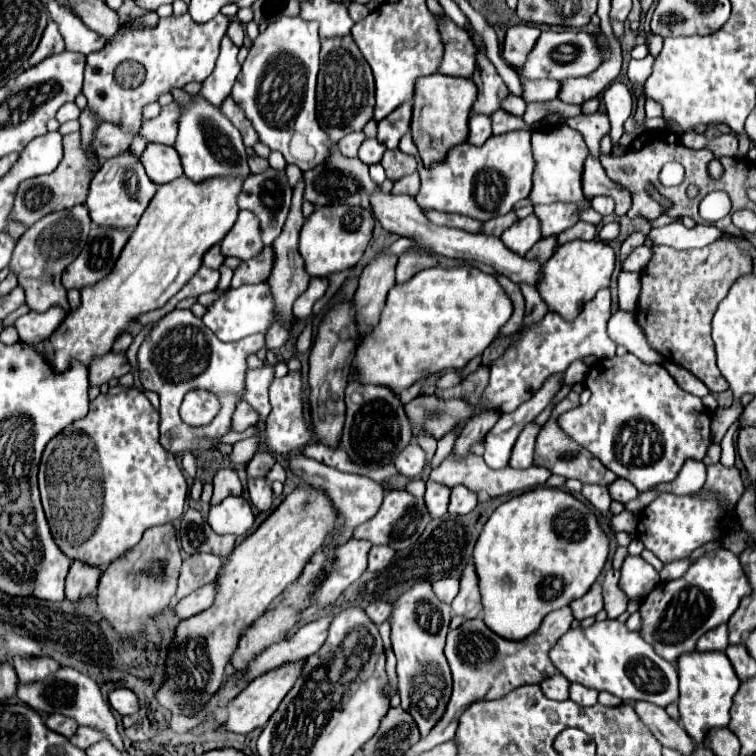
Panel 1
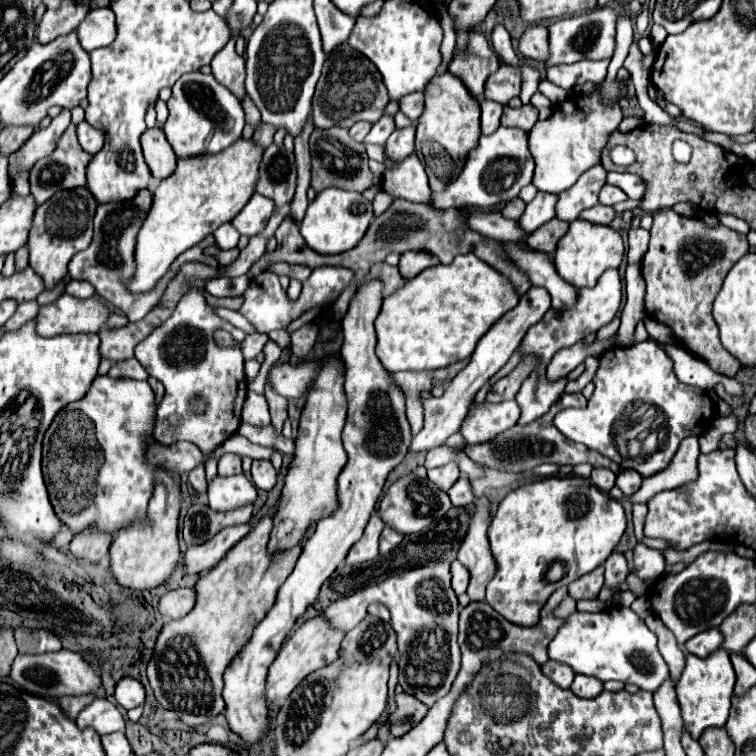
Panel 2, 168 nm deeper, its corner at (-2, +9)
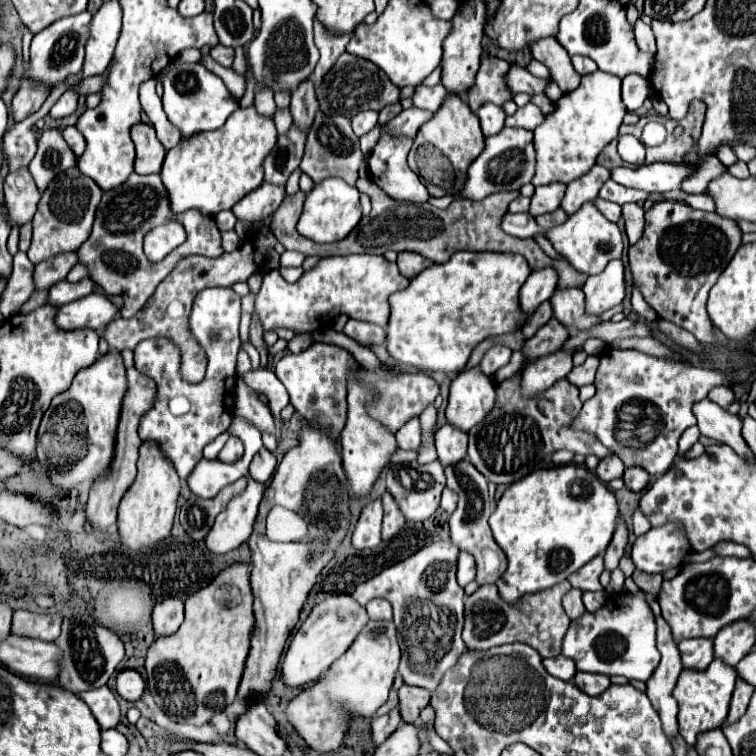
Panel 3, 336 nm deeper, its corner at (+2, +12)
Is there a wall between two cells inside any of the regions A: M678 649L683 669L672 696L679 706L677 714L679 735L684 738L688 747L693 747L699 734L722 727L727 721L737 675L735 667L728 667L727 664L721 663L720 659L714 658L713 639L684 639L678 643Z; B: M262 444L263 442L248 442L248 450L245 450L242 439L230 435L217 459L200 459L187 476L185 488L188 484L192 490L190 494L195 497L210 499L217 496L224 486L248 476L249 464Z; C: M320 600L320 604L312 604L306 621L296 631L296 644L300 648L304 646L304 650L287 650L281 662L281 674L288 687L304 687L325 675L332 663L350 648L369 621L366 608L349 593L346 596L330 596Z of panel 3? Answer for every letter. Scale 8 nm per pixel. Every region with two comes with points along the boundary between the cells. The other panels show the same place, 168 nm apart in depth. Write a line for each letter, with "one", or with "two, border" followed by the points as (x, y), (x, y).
A: two, border (715, 659), (702, 670), (683, 669)
B: two, border (245, 450), (236, 461), (227, 462), (220, 458), (217, 459)
C: one

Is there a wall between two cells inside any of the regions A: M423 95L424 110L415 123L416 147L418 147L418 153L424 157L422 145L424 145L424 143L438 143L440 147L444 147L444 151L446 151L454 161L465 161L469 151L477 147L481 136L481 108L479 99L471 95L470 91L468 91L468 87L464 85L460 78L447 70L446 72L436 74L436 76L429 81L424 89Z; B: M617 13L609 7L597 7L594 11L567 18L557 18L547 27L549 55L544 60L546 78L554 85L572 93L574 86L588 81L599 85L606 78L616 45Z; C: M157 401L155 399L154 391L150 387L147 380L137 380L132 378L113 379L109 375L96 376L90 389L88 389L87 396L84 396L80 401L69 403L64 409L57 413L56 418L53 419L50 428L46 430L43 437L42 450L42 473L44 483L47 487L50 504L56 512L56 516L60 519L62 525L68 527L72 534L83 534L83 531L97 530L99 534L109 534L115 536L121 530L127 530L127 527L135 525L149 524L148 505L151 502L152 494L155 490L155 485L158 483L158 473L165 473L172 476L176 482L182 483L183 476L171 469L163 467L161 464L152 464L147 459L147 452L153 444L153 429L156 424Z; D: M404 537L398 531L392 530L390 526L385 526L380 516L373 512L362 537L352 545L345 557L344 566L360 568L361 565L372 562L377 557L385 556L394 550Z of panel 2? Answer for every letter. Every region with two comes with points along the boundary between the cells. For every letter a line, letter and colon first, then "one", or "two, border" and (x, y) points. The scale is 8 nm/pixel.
A: one
B: two, border (609, 60), (607, 58), (584, 58), (576, 62), (565, 62), (546, 68)
C: one
D: two, border (385, 526), (378, 538), (379, 556)

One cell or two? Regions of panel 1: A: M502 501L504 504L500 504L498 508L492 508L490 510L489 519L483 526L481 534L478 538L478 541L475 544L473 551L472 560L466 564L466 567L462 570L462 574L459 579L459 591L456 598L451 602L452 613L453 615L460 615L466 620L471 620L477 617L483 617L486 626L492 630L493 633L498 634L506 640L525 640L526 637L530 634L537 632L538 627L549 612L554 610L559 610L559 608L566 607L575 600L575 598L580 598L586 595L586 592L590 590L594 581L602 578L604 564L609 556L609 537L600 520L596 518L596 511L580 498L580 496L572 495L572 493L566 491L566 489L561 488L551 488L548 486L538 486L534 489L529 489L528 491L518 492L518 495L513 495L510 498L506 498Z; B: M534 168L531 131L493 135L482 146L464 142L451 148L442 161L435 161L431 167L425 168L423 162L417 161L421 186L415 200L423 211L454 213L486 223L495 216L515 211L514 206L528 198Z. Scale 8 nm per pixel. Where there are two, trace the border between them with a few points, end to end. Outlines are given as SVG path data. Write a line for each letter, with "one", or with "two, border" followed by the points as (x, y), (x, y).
A: two, border (472, 559), (474, 571), (478, 578), (482, 615)
B: one

